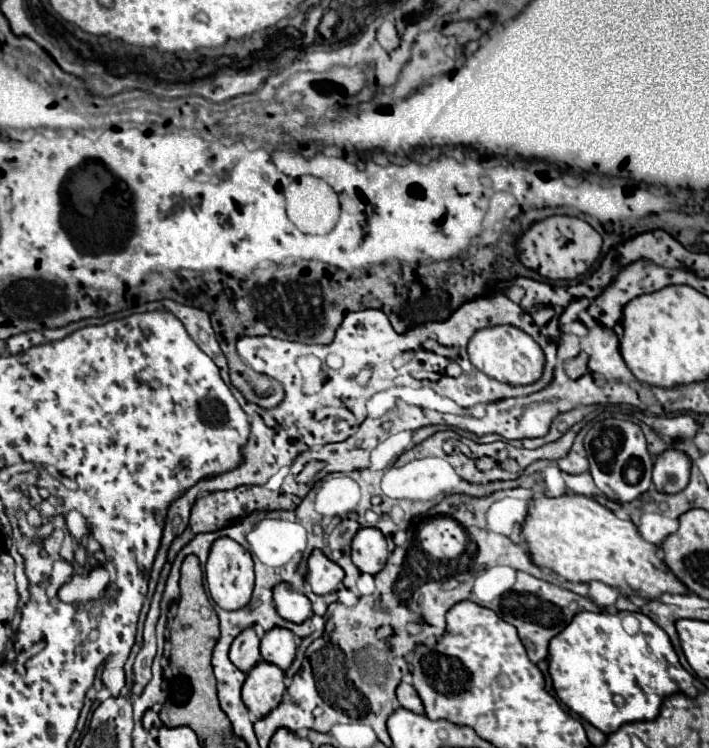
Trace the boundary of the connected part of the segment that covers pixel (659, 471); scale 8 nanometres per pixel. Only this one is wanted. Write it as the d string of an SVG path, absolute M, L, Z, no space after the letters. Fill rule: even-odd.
M679 449L663 451L653 467L653 485L663 493L679 493L689 483L691 459Z

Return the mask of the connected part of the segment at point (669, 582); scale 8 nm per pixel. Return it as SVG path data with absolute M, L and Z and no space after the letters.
M565 493L529 501L521 535L527 541L535 565L547 567L573 583L601 581L625 595L657 599L661 593L687 593L687 587L657 557L655 545L647 543L631 521L619 519L611 509L585 495Z

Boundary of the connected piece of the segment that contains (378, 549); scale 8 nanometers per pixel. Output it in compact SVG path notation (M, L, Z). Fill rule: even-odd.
M361 527L351 545L351 559L359 567L359 571L375 575L383 569L389 557L385 535L375 527Z

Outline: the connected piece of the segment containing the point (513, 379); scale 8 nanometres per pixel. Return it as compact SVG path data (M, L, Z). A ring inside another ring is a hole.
M495 325L489 329L479 329L467 343L467 353L471 363L489 377L495 377L503 383L525 385L541 377L543 371L543 351L541 347L521 329L513 325Z

